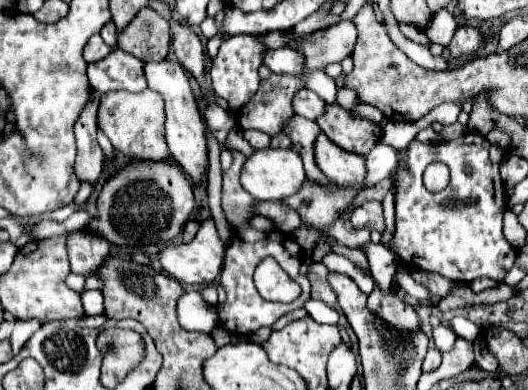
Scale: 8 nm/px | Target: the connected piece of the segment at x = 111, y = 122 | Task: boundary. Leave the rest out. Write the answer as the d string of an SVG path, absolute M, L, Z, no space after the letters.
M149 88L137 94L127 90L115 90L103 94L97 112L97 124L103 130L103 134L111 140L113 148L129 158L163 160L169 156L163 128L163 98L161 94Z

